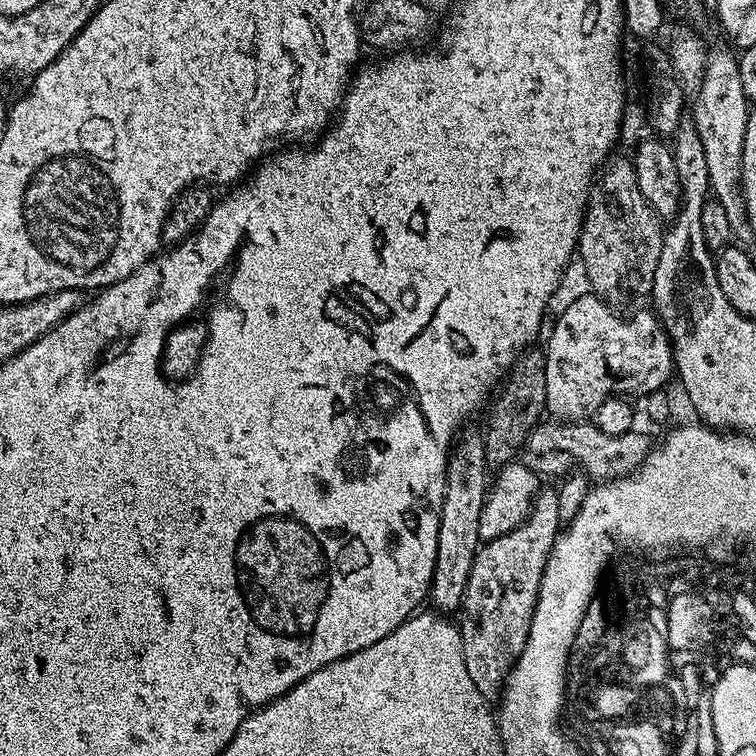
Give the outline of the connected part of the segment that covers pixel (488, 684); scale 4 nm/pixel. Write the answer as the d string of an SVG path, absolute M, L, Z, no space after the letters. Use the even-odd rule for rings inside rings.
M544 486L536 494L532 513L520 525L481 543L476 550L463 602L458 609L458 627L466 670L478 692L487 700L503 691L517 655L525 648L533 611L540 597L544 567L561 528L558 491L555 487Z

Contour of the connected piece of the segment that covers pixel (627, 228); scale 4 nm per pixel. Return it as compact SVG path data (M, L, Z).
M619 154L609 157L603 170L593 181L577 244L578 257L584 262L592 292L611 304L632 296L647 295L652 289L654 273L660 264L663 240L665 240L663 221L640 192L633 161Z

